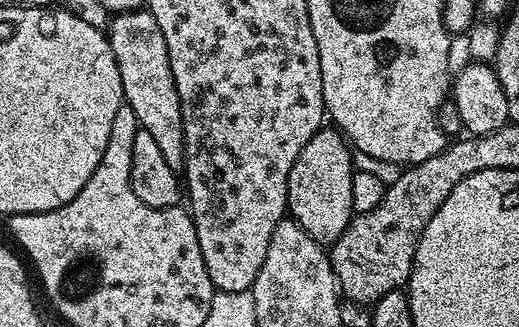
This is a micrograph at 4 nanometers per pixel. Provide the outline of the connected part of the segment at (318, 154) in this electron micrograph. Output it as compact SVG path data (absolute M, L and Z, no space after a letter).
M322 128L310 136L306 148L298 152L298 160L294 160L294 168L288 173L287 213L325 248L337 242L354 217L350 200L353 169L352 150L344 135L335 128Z

